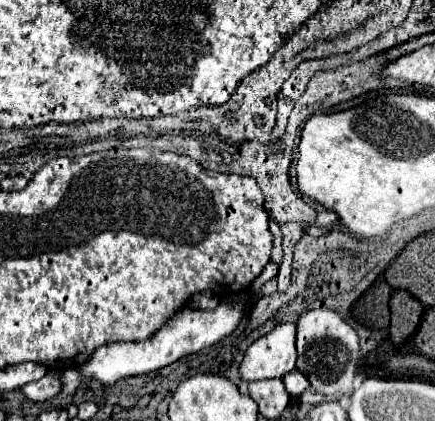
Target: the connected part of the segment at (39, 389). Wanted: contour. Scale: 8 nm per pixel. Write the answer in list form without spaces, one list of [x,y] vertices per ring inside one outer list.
[[[49,371],[45,377],[41,377],[41,381],[35,381],[31,385],[25,385],[21,391],[37,403],[49,401],[53,397],[57,397],[63,389],[63,381],[61,381],[61,373],[59,371]]]

